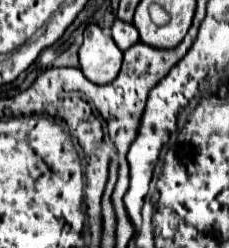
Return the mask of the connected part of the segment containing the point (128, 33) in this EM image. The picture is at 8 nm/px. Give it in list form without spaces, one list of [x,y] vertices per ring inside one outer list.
[[[116,20],[112,26],[112,40],[116,42],[116,46],[126,52],[130,46],[134,46],[138,42],[138,32],[132,24],[122,24],[122,20]]]

